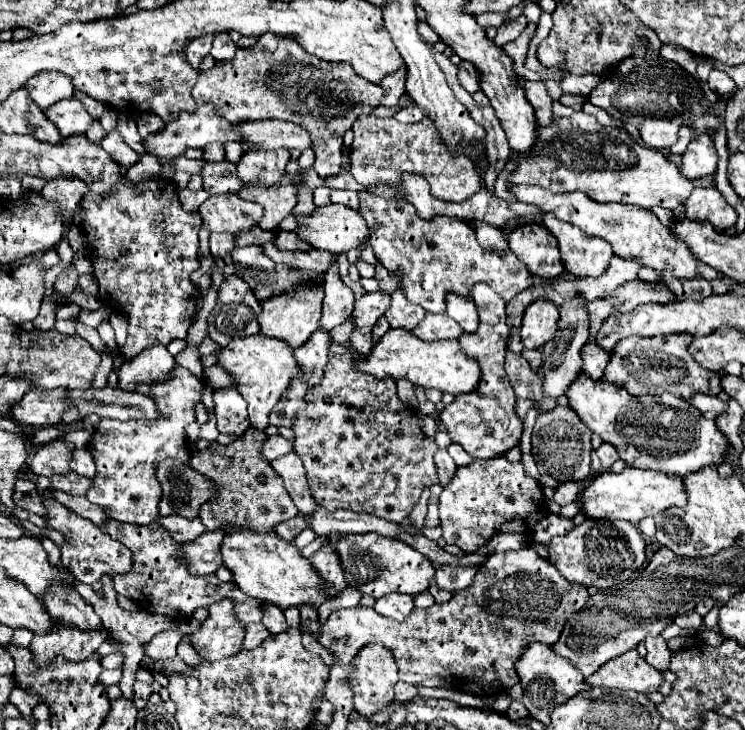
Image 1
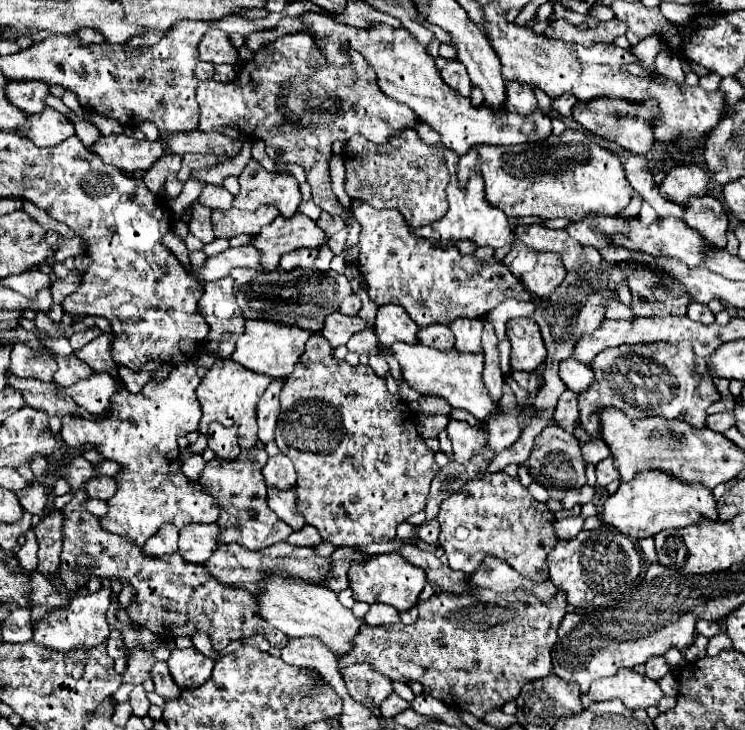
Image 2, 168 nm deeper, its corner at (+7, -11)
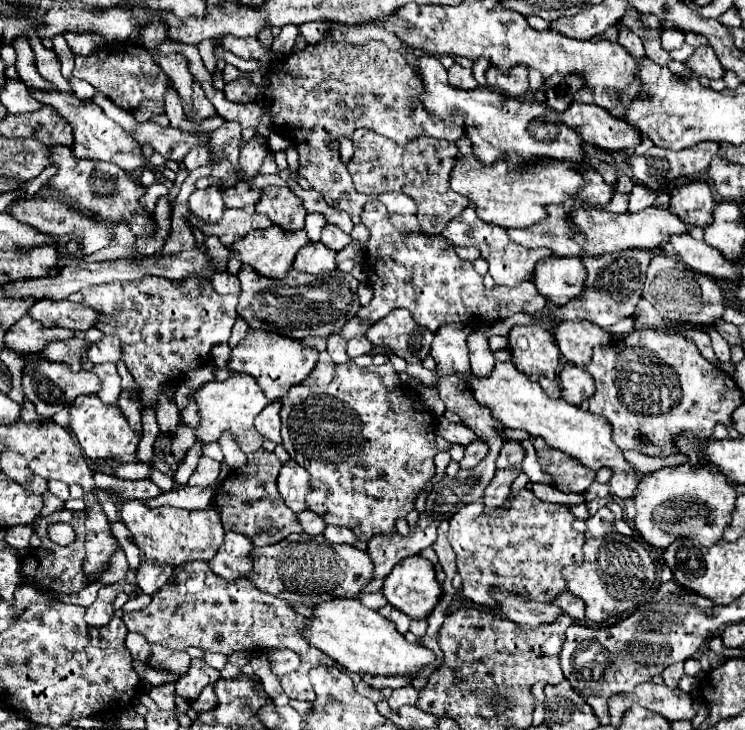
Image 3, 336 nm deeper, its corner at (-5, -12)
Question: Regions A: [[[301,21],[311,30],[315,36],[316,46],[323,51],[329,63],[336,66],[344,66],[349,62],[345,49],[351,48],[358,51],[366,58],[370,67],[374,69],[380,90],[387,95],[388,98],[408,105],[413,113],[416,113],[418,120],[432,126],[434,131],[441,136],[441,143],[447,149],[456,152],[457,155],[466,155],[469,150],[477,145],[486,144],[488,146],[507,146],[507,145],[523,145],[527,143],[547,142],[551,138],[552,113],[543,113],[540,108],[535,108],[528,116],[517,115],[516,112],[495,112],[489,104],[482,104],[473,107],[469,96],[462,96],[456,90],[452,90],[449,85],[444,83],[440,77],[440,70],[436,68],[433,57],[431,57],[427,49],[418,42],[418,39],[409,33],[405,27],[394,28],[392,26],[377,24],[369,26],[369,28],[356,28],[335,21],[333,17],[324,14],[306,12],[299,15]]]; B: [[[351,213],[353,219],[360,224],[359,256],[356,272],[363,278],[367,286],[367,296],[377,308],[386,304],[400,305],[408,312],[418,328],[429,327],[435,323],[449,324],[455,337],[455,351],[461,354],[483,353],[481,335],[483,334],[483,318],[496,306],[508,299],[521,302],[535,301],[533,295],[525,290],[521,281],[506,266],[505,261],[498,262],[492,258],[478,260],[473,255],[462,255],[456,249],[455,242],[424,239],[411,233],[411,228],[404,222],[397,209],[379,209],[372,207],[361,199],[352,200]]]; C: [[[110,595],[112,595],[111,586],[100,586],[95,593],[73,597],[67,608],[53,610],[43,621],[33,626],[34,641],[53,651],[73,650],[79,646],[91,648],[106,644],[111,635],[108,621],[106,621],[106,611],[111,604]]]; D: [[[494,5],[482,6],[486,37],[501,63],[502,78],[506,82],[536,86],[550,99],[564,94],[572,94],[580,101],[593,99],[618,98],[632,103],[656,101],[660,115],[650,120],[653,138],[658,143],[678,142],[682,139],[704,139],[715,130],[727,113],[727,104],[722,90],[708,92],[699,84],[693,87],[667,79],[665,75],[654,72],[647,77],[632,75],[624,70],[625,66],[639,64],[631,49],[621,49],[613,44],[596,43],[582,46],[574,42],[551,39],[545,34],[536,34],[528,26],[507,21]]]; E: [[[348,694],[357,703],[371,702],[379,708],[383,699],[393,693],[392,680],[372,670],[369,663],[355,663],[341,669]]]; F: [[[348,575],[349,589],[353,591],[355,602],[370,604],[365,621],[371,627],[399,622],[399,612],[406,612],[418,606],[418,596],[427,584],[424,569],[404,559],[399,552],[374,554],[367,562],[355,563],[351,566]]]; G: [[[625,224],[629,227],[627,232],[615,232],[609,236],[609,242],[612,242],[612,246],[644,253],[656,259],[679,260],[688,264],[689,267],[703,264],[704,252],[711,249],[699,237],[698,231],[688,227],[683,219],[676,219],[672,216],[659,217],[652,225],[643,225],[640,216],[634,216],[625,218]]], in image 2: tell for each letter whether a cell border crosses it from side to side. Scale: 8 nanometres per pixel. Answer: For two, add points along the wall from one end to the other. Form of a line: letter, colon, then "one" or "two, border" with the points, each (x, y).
A: one
B: two, border (481, 319), (458, 317), (448, 323)
C: one
D: one
E: one
F: two, border (370, 605), (375, 602), (381, 602), (391, 605), (398, 612)
G: one

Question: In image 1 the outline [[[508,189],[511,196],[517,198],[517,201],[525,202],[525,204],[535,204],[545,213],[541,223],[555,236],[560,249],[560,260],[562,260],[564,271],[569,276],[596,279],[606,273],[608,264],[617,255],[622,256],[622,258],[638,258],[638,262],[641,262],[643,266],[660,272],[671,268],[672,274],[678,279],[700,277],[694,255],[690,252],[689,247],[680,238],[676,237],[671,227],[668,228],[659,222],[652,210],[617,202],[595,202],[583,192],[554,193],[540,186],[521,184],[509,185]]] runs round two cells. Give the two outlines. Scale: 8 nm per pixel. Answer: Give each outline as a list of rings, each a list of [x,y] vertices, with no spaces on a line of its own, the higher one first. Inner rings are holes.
[[[513,184],[508,186],[508,191],[513,198],[519,202],[525,202],[525,204],[535,204],[541,208],[544,213],[549,213],[557,217],[557,219],[563,222],[568,222],[573,227],[580,228],[589,236],[598,237],[602,240],[607,240],[609,244],[614,248],[614,254],[622,256],[622,258],[638,258],[638,262],[641,262],[643,266],[652,268],[656,271],[662,272],[664,269],[671,268],[672,274],[676,278],[695,278],[700,277],[698,273],[698,267],[694,255],[690,252],[689,247],[683,243],[680,238],[677,238],[672,228],[664,226],[657,216],[653,214],[652,210],[646,210],[646,208],[635,207],[635,205],[623,204],[617,202],[611,203],[599,203],[591,200],[587,194],[583,192],[571,192],[571,193],[554,193],[540,186]]]
[[[545,213],[541,223],[555,236],[560,249],[560,260],[562,260],[564,271],[569,276],[596,279],[606,273],[608,264],[615,257],[614,248],[607,240],[589,236],[580,228],[573,227],[568,222],[563,222],[549,213]]]

